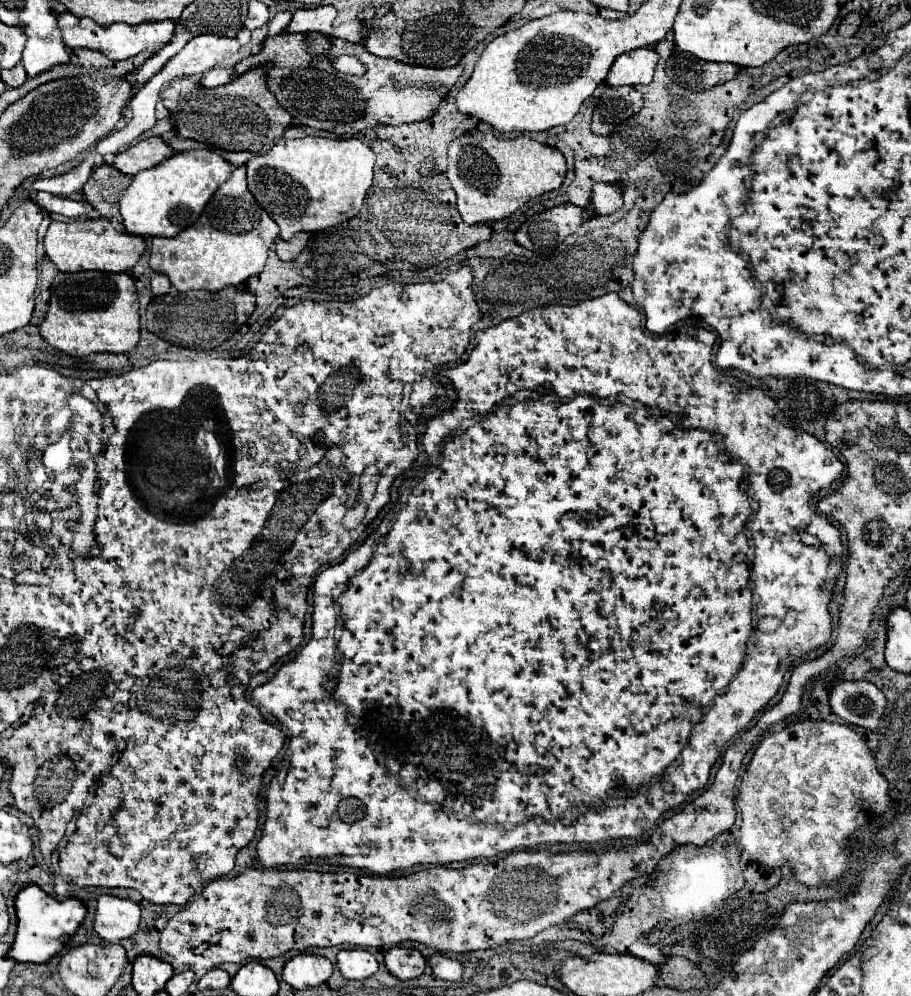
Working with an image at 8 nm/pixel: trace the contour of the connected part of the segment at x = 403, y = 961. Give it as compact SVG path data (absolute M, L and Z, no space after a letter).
M402 946L390 948L384 954L384 964L390 970L390 974L394 974L400 980L418 978L426 968L426 960L418 950L402 948Z

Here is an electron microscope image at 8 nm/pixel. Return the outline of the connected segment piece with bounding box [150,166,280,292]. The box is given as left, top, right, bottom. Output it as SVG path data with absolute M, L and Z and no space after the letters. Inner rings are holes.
M238 166L230 178L214 192L194 226L174 238L152 238L150 268L170 278L180 292L206 290L218 292L224 286L236 286L264 268L268 250L278 240L276 222L258 206L246 186L246 168Z

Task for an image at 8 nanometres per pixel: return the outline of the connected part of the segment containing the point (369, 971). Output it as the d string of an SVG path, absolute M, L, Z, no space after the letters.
M360 948L340 950L338 956L336 956L336 962L338 962L338 968L340 968L342 976L350 978L350 980L370 978L378 970L376 958L370 952L360 950Z

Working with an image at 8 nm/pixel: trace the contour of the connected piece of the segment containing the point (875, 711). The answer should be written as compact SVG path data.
M840 680L830 690L830 708L848 724L876 730L886 710L886 698L872 682Z

